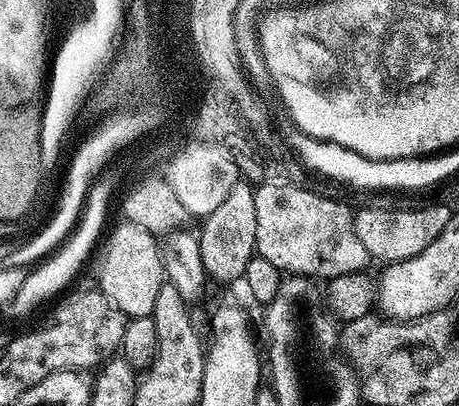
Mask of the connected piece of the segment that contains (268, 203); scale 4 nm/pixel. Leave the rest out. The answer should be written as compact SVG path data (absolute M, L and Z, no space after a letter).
M257 184L255 188L256 255L267 258L267 262L271 262L271 266L281 269L282 273L285 274L298 274L314 278L322 278L321 276L325 276L324 278L332 278L342 276L343 274L351 274L352 272L360 272L366 267L365 263L370 263L371 257L367 246L363 246L363 242L359 242L359 234L355 234L355 230L353 229L354 215L354 209L348 203L342 202L340 199L332 196L326 196L320 192L312 192L309 188L300 188L297 184Z

